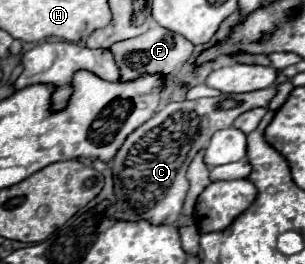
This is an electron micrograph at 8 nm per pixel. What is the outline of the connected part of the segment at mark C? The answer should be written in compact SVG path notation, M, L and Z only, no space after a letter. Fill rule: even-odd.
M270 86L246 94L220 94L216 98L168 102L164 110L160 110L154 118L144 122L126 138L116 158L112 160L114 192L118 202L114 218L146 218L152 224L176 224L182 212L184 196L188 192L186 168L198 150L208 144L216 130L230 128L242 112L268 106L274 94L276 86Z

